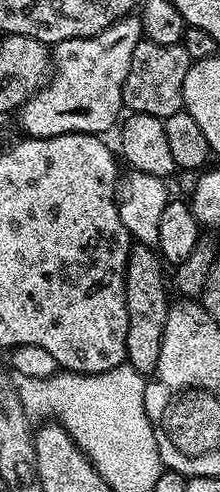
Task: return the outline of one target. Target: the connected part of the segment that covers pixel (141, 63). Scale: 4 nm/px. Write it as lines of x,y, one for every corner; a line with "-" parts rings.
141,40
133,50
133,60
129,64
129,76
123,89
123,105
131,114
144,114
168,118
183,109
183,89
185,76
191,67
189,52
181,44
178,46
158,46

